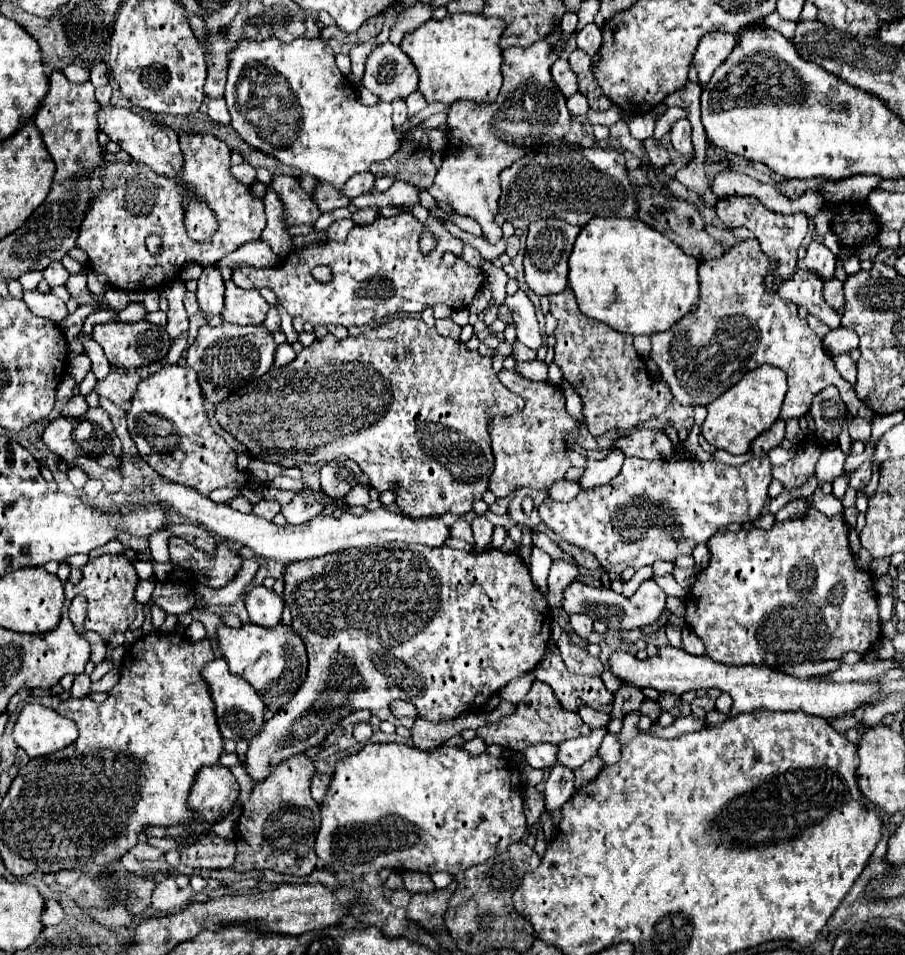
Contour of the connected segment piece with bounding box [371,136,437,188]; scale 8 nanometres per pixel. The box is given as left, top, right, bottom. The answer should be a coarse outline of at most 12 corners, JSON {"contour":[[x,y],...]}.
{"contour":[[427,138],[403,144],[371,172],[429,188],[437,168]]}

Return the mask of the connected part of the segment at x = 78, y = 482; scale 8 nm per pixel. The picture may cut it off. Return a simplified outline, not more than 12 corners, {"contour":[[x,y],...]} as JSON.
{"contour":[[71,466],[67,476],[75,488],[89,480],[81,468]]}

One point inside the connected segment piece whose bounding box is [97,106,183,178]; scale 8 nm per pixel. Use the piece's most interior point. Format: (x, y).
(147, 141)

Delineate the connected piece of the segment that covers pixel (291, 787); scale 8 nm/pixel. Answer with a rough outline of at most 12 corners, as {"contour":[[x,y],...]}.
{"contour":[[305,754],[243,804],[235,872],[309,876],[319,804]]}

